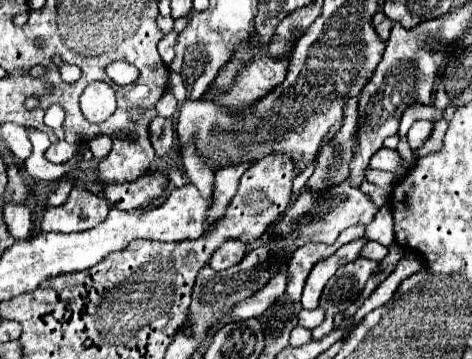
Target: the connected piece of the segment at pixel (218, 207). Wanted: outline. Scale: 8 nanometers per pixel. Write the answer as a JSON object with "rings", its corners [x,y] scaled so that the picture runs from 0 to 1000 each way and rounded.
{"rings":[[[542,451],[487,457],[487,462],[475,462],[475,468],[462,468],[458,474],[449,563],[445,563],[445,579],[436,591],[436,641],[449,641],[453,635],[453,618],[462,618],[462,607],[470,607],[470,596],[479,596],[479,574],[487,568],[487,552],[496,552],[496,540],[504,529],[508,490],[534,457],[542,457]]]}

